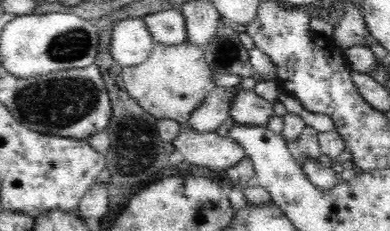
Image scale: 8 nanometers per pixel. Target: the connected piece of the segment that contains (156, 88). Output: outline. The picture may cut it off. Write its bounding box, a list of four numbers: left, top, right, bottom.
[122,40,216,126]

